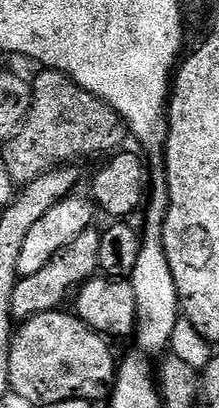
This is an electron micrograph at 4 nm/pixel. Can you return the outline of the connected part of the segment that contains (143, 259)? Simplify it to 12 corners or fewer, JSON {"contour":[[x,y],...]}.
{"contour":[[153,176],[132,276],[142,347],[169,344],[180,318],[166,256],[170,185]]}

